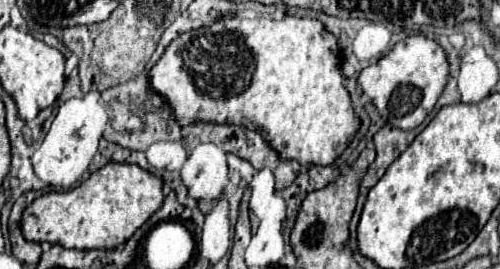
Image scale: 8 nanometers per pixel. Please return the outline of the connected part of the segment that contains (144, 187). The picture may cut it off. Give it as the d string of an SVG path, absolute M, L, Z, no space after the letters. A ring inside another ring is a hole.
M106 163L100 167L96 173L92 173L84 183L70 191L50 191L34 199L22 213L20 229L24 239L28 241L48 241L48 243L58 243L66 249L80 249L80 251L90 251L90 249L114 249L120 243L126 243L134 231L150 219L162 205L164 193L162 193L162 179L152 175L150 171L140 169L138 165L132 163Z

